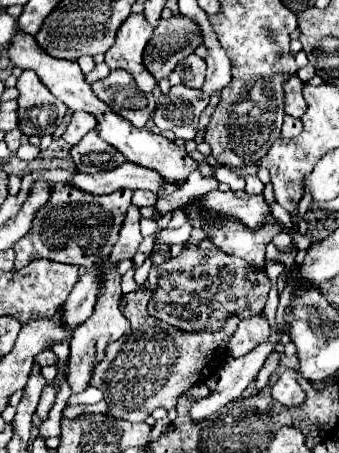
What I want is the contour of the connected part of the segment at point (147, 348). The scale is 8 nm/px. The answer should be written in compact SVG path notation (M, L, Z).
M142 288L122 296L122 314L128 318L132 330L106 348L106 356L98 364L90 380L90 386L96 386L104 392L104 400L108 402L108 414L114 418L124 418L132 422L144 422L158 406L166 410L176 408L176 398L184 390L188 390L196 382L210 378L218 370L222 360L226 360L226 344L238 326L238 316L228 316L226 324L218 332L182 332L174 326L162 324L160 320L146 316L146 304L150 302L150 298L152 298L152 292Z

